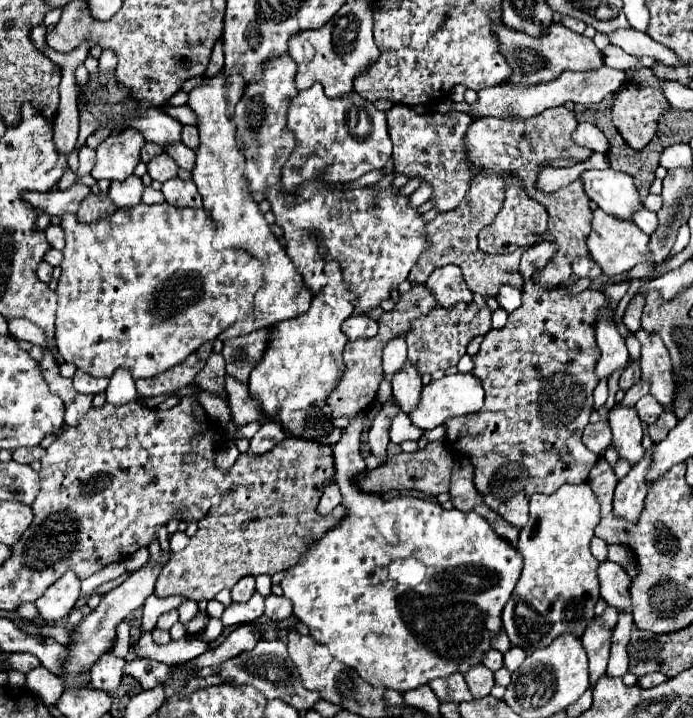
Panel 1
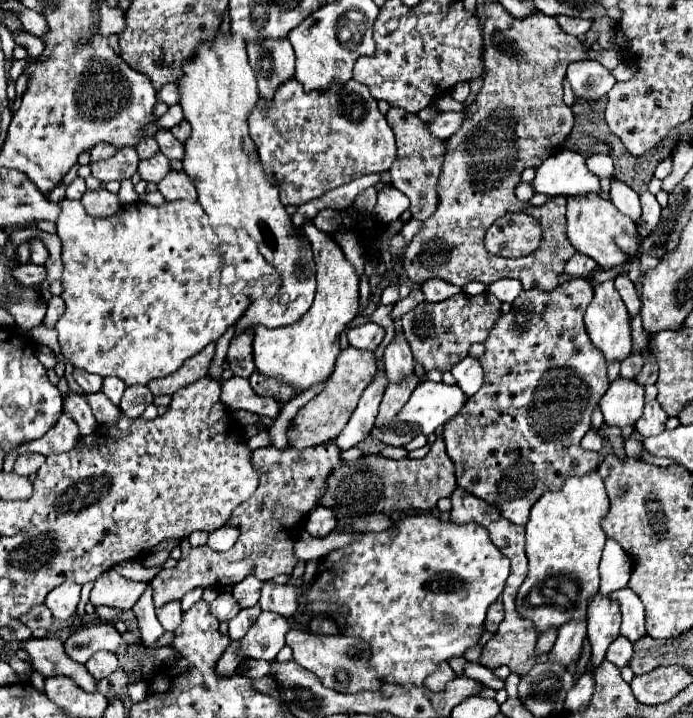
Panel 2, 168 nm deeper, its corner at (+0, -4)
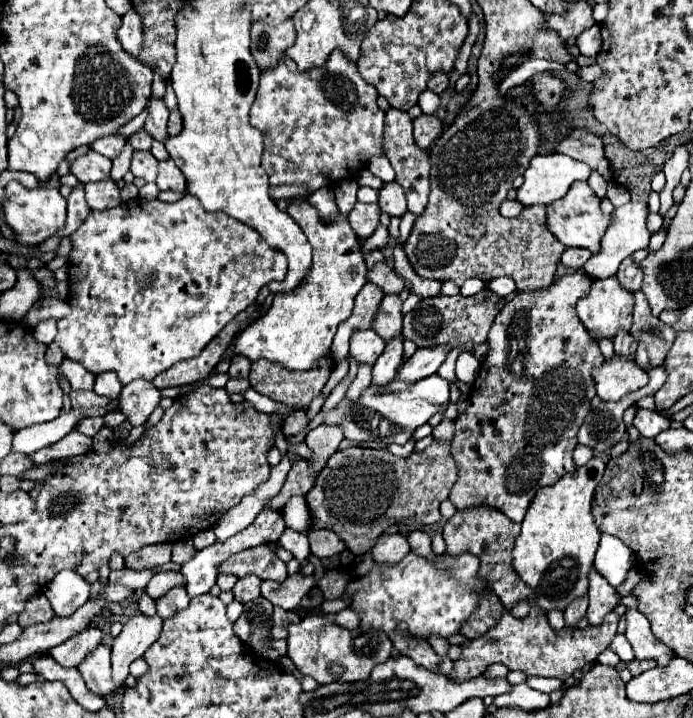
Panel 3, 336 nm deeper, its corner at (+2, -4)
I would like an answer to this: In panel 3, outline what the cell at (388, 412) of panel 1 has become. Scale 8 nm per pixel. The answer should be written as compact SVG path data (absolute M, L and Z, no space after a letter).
M447 347L417 349L417 353L401 365L395 379L403 381L403 383L417 383L419 379L425 379L425 377L433 375L439 369L439 365L445 361L447 353L449 353Z

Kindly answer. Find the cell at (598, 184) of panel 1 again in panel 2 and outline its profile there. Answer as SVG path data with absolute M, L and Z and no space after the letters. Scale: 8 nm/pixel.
M563 149L557 155L545 159L531 181L535 193L541 195L587 195L601 193L599 177L593 175L585 165L585 155Z

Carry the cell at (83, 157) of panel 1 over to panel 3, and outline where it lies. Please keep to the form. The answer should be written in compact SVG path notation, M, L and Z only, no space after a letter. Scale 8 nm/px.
M109 135L109 137L97 139L91 145L91 149L97 151L97 153L101 153L101 155L105 155L105 157L109 157L109 159L115 159L121 153L123 145L125 145L125 137L123 135Z

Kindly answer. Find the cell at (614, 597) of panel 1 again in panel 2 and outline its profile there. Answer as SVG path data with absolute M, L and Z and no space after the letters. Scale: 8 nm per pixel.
M629 587L611 593L611 599L619 601L621 605L621 613L623 613L621 635L627 637L631 643L635 643L645 635L645 607L641 599Z

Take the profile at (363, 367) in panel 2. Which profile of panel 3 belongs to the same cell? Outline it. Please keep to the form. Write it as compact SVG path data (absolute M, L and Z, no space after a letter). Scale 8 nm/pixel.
M297 409L293 411L285 421L283 421L283 435L295 437L299 433L305 433L309 429L309 417L307 417L307 409Z

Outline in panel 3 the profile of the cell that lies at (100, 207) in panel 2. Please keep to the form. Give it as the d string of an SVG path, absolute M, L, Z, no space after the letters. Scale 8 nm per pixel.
M111 179L87 183L85 185L85 199L87 199L89 209L95 209L95 211L111 209L111 207L117 207L121 203L119 189L117 189L115 181L111 181Z

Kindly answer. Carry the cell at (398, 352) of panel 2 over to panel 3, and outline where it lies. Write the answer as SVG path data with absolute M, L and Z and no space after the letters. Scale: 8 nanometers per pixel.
M385 295L379 307L379 313L375 317L373 329L385 339L391 341L401 335L401 299L397 295Z

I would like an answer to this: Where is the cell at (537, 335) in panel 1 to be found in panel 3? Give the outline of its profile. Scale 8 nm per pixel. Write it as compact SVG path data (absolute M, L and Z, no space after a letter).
M575 271L575 273L569 273L565 277L561 277L559 281L555 281L549 289L543 289L543 291L529 291L529 293L517 293L501 311L499 315L495 317L493 321L493 327L489 331L489 353L485 355L485 359L481 361L481 369L479 369L479 377L475 379L473 383L473 389L471 389L471 397L469 397L469 405L467 405L467 411L455 419L457 427L455 427L455 437L453 437L453 443L451 443L451 455L457 463L457 471L459 471L459 479L457 483L453 485L451 489L451 503L457 507L457 509L465 509L465 507L473 507L473 505L489 505L489 507L495 507L499 511L503 511L511 521L515 523L521 523L523 521L523 515L533 499L533 495L545 487L545 485L553 485L555 481L559 481L565 473L573 473L577 467L573 463L573 449L577 445L577 431L585 419L585 415L589 413L589 407L591 407L591 399L595 397L595 381L591 377L591 371L599 365L603 365L603 355L599 351L599 345L589 337L587 329L583 327L583 323L579 321L577 313L575 313L575 305L577 301L587 295L589 287L591 287L591 277L583 271Z

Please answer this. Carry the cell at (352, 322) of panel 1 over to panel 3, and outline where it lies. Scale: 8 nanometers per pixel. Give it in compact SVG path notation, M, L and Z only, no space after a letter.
M365 329L365 331L355 331L351 335L351 351L349 355L357 359L359 363L369 363L373 365L377 357L383 353L385 341L375 333L375 329Z

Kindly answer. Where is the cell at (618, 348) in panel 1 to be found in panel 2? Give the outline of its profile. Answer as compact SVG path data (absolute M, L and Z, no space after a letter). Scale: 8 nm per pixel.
M605 281L605 283L595 285L595 297L585 311L585 327L587 327L589 339L593 341L593 345L597 349L603 351L607 363L621 361L621 359L625 359L625 355L631 353L631 347L633 347L631 317L627 313L627 307L623 305L623 299L619 297L613 281Z

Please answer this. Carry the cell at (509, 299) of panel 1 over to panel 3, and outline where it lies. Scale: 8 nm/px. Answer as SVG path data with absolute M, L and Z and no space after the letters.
M497 277L497 279L493 279L493 281L489 281L489 285L487 285L491 291L495 291L499 297L509 297L511 293L515 293L517 291L517 287L515 287L515 281L511 279L511 277Z

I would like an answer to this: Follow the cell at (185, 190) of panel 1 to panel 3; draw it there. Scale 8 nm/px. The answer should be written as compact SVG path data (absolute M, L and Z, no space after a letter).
M169 161L159 163L159 175L157 175L157 187L161 191L175 191L175 193L185 193L185 177L177 169L177 165Z

